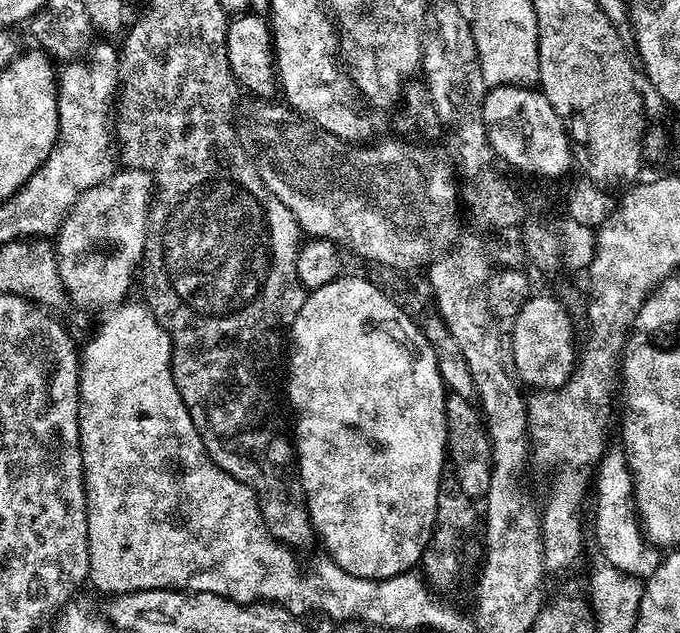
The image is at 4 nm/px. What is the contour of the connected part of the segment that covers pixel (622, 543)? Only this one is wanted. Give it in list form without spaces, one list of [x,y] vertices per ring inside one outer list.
[[[612,446],[605,451],[600,463],[594,469],[594,496],[596,501],[595,547],[604,555],[610,566],[618,566],[622,574],[647,578],[658,570],[662,559],[661,549],[648,541],[636,515],[636,499],[632,489],[632,472],[623,447]]]

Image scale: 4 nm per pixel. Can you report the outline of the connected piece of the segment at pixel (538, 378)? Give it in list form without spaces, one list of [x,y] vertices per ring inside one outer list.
[[[552,294],[529,296],[522,310],[518,310],[515,320],[511,321],[510,328],[510,364],[519,383],[524,386],[529,384],[529,389],[532,390],[561,388],[576,368],[578,343],[572,331],[571,320],[556,297]]]

